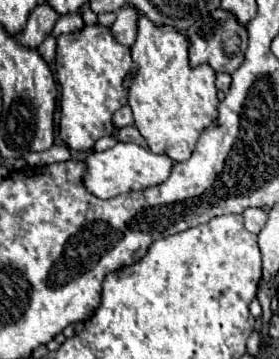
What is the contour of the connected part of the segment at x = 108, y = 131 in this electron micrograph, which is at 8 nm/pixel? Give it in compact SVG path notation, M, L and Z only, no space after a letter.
M99 23L83 25L75 33L57 37L55 73L61 85L59 135L69 149L91 151L99 137L113 135L117 127L111 117L117 109L127 105L127 89L123 87L123 79L135 73L129 47L117 43L111 31Z

